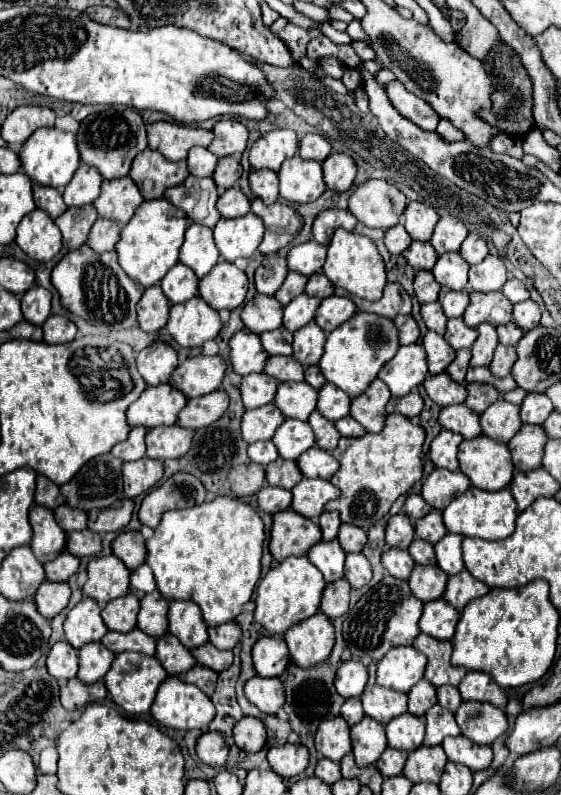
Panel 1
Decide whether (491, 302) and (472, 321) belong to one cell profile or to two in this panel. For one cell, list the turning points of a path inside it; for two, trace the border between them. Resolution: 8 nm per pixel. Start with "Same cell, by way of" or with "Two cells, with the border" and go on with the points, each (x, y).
Same cell, by way of (478, 317)

